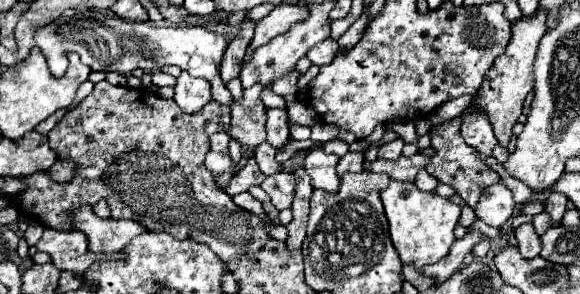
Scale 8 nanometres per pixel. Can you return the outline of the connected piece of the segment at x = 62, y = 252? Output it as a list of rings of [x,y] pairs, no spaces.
[[[46,227],[36,249],[50,253],[56,269],[70,271],[74,275],[84,275],[90,269],[90,265],[100,259],[124,261],[124,253],[112,253],[112,255],[92,253],[88,249],[86,235],[80,231],[56,231]]]

